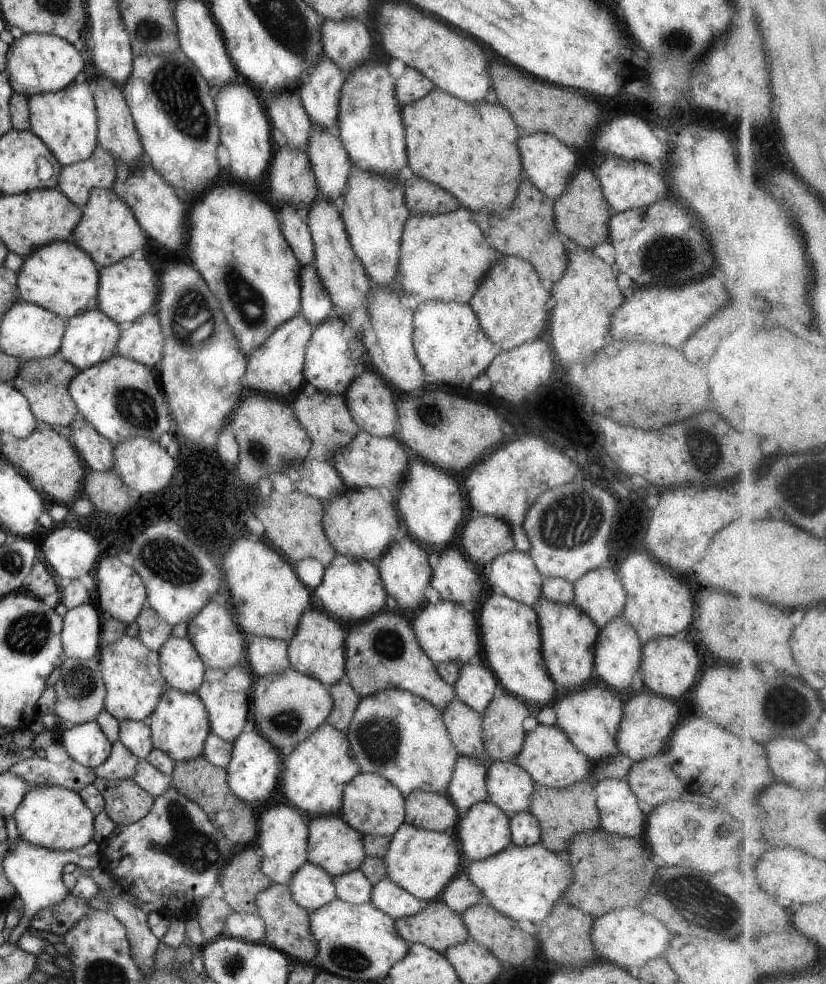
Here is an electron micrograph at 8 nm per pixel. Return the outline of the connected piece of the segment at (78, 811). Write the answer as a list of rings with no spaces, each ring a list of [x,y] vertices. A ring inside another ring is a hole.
[[[60,786],[29,788],[14,812],[19,838],[50,850],[76,850],[88,844],[94,836],[94,818],[77,792]]]

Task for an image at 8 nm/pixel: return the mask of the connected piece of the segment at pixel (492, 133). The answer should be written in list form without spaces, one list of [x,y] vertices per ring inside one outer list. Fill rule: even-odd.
[[[438,87],[424,98],[401,106],[404,122],[407,165],[416,176],[434,182],[442,190],[450,192],[462,207],[472,212],[482,210],[486,214],[502,214],[512,208],[518,196],[518,184],[522,180],[522,160],[518,150],[518,126],[502,104],[493,99],[484,102],[464,102]]]

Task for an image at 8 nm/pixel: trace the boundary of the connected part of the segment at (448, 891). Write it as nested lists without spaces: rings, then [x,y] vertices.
[[[460,870],[457,875],[448,882],[448,886],[442,891],[443,903],[457,912],[459,915],[466,912],[470,906],[483,902],[482,892],[474,886],[466,873]]]

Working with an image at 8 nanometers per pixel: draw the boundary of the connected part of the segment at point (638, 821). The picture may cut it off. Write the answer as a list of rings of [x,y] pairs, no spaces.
[[[604,778],[593,783],[596,806],[599,812],[599,826],[618,836],[639,838],[644,835],[646,815],[638,807],[625,779]]]

